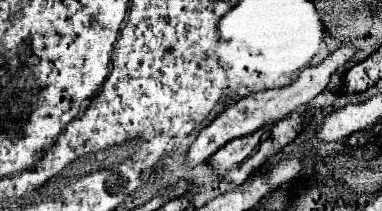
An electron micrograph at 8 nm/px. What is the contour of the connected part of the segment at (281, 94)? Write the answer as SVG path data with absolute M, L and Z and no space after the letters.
M342 45L340 49L332 51L324 61L316 63L316 65L310 65L306 67L296 81L292 81L290 85L286 87L276 87L276 89L266 89L266 91L260 91L260 93L254 93L254 95L248 95L240 101L236 101L232 107L226 107L208 127L204 127L200 131L200 135L196 137L196 141L192 143L192 147L188 149L188 155L186 155L186 165L194 167L202 161L206 161L208 157L212 157L216 153L216 149L220 149L220 145L236 139L236 137L244 137L244 135L250 135L254 133L256 129L272 123L272 121L280 121L284 119L288 113L308 105L320 91L324 91L328 87L328 81L332 77L334 71L338 69L344 69L344 65L356 55L356 47L354 45Z

